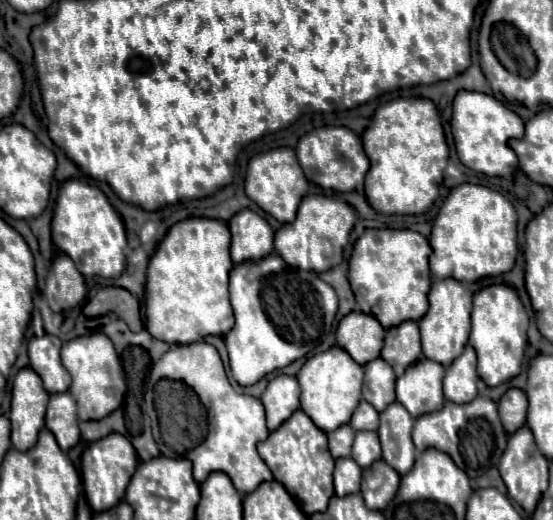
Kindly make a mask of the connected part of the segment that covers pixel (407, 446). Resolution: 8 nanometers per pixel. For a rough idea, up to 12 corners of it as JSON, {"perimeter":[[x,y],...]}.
{"perimeter":[[400,403],[380,413],[382,459],[406,475],[414,419]]}

